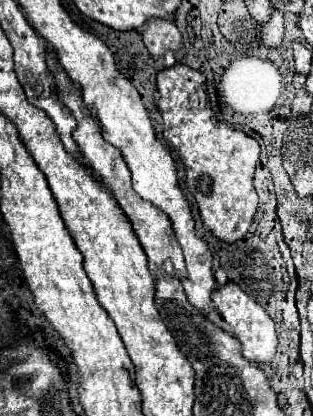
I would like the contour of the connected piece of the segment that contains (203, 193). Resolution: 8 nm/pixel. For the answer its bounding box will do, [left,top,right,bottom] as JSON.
[156,65,260,243]

